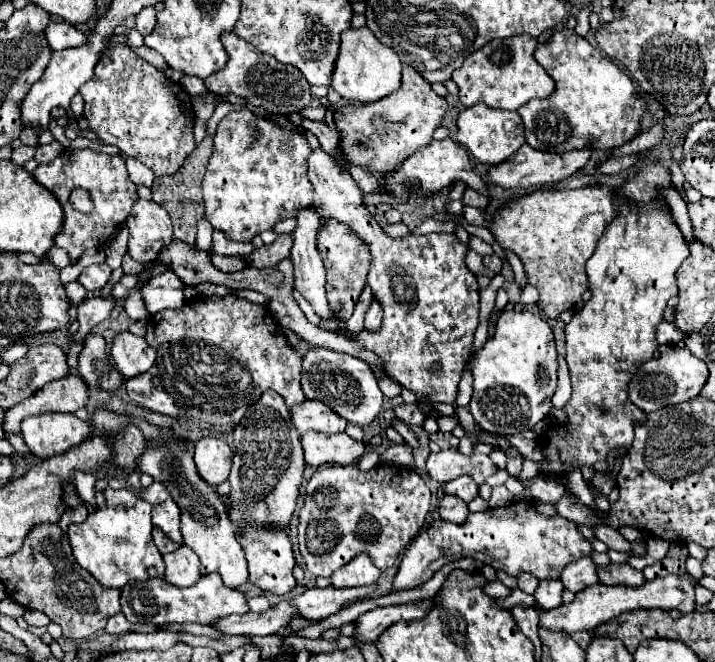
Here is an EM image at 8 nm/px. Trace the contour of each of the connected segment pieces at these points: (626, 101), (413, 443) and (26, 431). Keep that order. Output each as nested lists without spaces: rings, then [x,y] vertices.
[[[563,29],[553,33],[545,43],[535,49],[535,61],[555,79],[555,91],[547,99],[531,99],[527,105],[519,107],[517,113],[523,119],[525,141],[539,151],[565,153],[573,149],[583,149],[587,143],[593,143],[599,151],[611,151],[627,141],[631,141],[639,133],[639,121],[645,113],[645,99],[635,91],[633,81],[597,47],[593,47],[585,37],[577,35],[571,29]]]
[[[396,418],[392,424],[392,427],[403,437],[404,441],[413,449],[417,448],[419,443],[418,438],[414,432],[401,420]]]
[[[41,413],[21,421],[21,437],[35,457],[47,459],[81,445],[89,437],[89,423],[73,413]]]

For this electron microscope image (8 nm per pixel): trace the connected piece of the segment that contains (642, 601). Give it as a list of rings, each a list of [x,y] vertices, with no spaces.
[[[667,575],[667,577],[655,577],[653,581],[645,581],[639,587],[625,587],[625,585],[591,585],[589,589],[583,589],[575,595],[573,603],[569,605],[561,605],[559,609],[551,609],[551,611],[541,611],[539,619],[541,619],[541,627],[547,629],[565,629],[567,633],[575,633],[575,631],[589,631],[595,629],[595,625],[601,625],[603,621],[609,621],[611,617],[617,617],[619,613],[625,611],[635,611],[635,609],[677,609],[681,613],[693,613],[697,611],[695,605],[695,589],[697,579],[691,575]]]

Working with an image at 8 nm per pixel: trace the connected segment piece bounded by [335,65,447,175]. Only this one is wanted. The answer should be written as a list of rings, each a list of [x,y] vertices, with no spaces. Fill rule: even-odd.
[[[403,65],[401,87],[367,105],[343,105],[335,113],[335,125],[341,135],[341,153],[355,165],[367,165],[375,175],[383,175],[403,163],[413,151],[431,143],[433,131],[439,127],[447,109],[447,101],[439,97],[421,73]]]

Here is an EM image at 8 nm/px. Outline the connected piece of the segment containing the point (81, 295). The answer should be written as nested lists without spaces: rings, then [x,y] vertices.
[[[73,281],[73,283],[67,283],[67,285],[65,285],[65,289],[67,289],[69,303],[73,303],[73,305],[79,305],[79,303],[83,303],[83,301],[85,301],[85,295],[87,295],[87,291],[85,291],[85,289],[83,289],[83,285],[79,285],[77,281]]]

